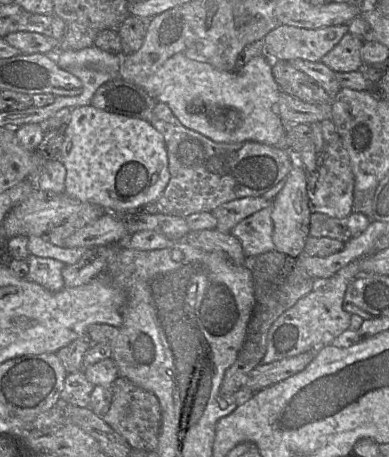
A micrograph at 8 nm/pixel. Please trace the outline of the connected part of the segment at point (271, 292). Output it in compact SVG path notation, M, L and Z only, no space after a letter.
M275 249L245 258L244 265L252 273L255 306L247 327L245 342L234 364L225 372L220 396L231 396L244 386L248 373L262 363L267 350L268 332L273 323L314 289L315 279L300 266L297 259Z

